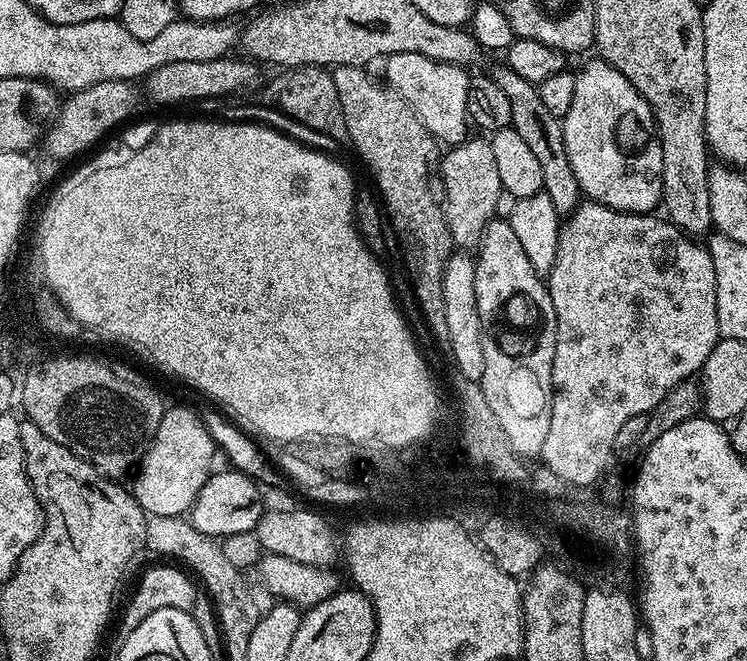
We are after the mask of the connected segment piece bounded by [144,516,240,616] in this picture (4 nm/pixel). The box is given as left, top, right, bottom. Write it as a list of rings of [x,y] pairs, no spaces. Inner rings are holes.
[[[148,516],[144,548],[147,551],[161,552],[164,556],[173,556],[176,559],[173,561],[191,569],[198,580],[200,575],[199,583],[201,585],[204,583],[208,587],[209,594],[214,596],[218,616],[226,612],[226,596],[238,596],[240,570],[230,566],[223,547],[213,537],[202,534],[184,516]]]

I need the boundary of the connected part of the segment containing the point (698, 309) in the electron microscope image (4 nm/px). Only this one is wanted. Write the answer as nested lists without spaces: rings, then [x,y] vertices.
[[[585,199],[576,208],[567,213],[560,225],[560,236],[556,242],[554,266],[546,274],[548,293],[554,302],[556,315],[556,345],[554,346],[554,370],[552,371],[552,409],[550,410],[550,430],[546,434],[546,446],[542,453],[542,464],[564,480],[568,486],[577,484],[584,488],[592,484],[608,468],[612,460],[612,452],[617,451],[616,439],[618,430],[630,418],[647,416],[661,402],[670,390],[680,383],[691,381],[703,368],[706,358],[710,358],[710,350],[722,338],[718,326],[718,306],[716,305],[715,266],[712,255],[703,243],[697,242],[687,232],[683,232],[677,224],[656,214],[639,212],[620,212],[605,204],[597,204],[594,200]]]

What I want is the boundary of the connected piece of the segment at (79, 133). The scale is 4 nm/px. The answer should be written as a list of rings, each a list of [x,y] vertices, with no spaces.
[[[111,80],[71,93],[67,97],[68,101],[59,105],[54,119],[47,125],[42,136],[42,148],[44,144],[45,150],[56,160],[68,160],[71,156],[94,147],[111,128],[116,128],[123,120],[131,118],[132,111],[136,108],[136,92],[138,96],[135,83]]]

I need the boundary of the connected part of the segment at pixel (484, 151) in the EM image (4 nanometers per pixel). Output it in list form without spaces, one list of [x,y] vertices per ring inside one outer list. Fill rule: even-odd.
[[[466,138],[461,144],[449,147],[440,162],[444,178],[444,217],[453,245],[460,250],[477,247],[486,226],[496,216],[500,193],[504,191],[498,166],[494,163],[494,150],[487,139]]]

